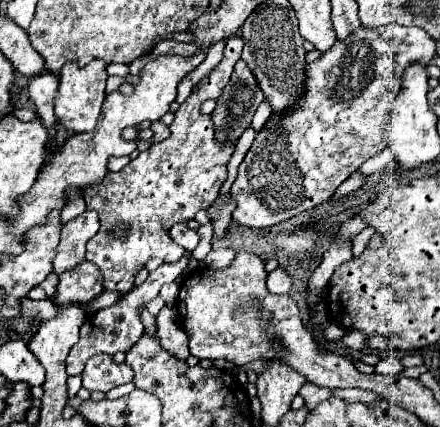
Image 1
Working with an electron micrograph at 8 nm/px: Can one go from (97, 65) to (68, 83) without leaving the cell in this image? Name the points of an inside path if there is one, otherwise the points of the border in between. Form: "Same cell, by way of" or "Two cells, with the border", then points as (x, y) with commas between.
Same cell, by way of (84, 77)

